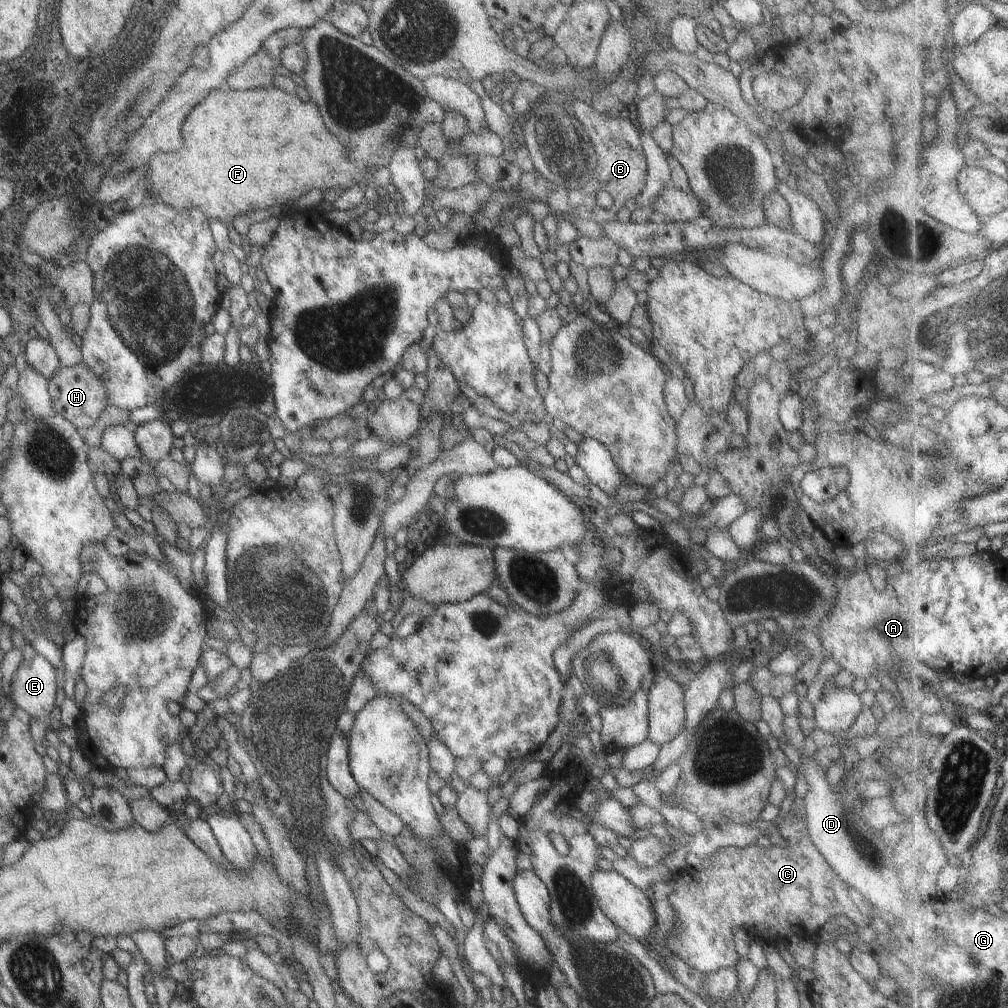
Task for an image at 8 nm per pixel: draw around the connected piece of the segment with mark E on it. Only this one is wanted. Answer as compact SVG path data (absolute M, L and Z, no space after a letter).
M37 653L30 659L21 658L11 676L9 696L14 706L29 718L47 721L57 690L54 666Z

